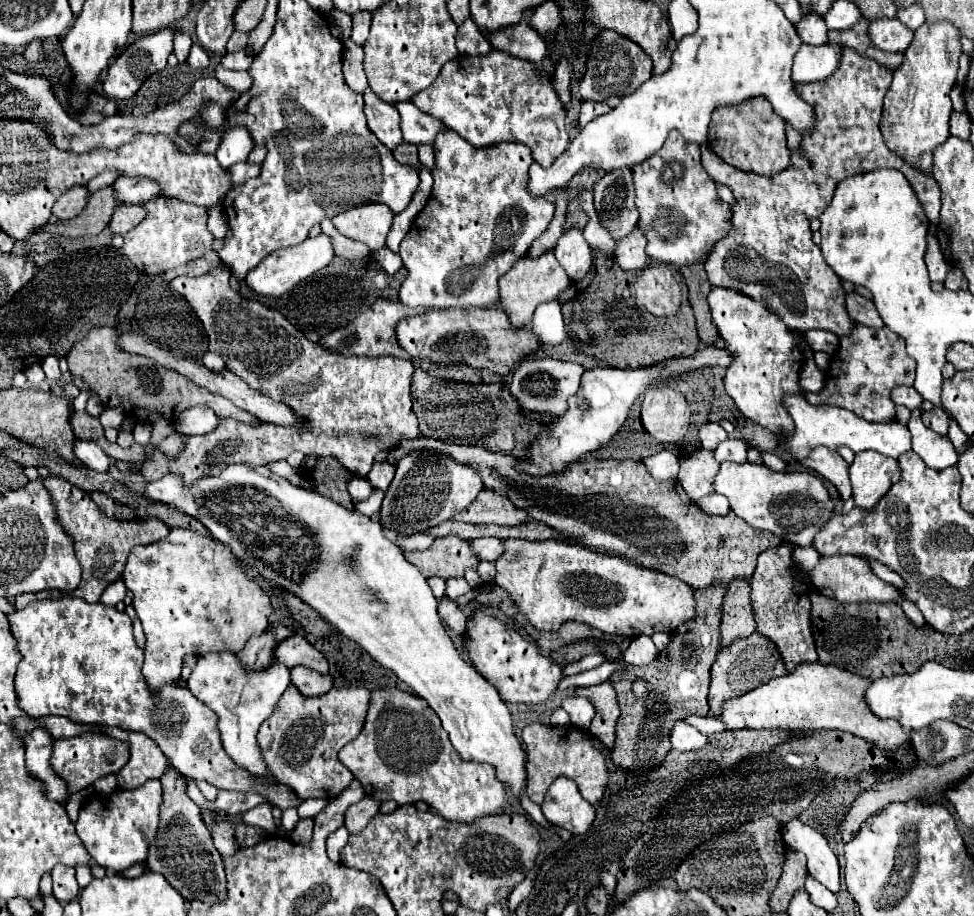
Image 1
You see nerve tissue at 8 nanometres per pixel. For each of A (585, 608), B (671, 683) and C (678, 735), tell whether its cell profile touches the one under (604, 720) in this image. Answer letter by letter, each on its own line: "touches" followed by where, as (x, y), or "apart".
A: apart
B: touches (620, 712)
C: apart

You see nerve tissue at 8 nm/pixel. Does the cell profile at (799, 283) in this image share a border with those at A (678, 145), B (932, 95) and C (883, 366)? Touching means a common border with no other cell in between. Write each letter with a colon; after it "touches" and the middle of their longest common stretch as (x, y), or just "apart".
A: touches (725, 237)
B: touches (884, 140)
C: touches (849, 331)

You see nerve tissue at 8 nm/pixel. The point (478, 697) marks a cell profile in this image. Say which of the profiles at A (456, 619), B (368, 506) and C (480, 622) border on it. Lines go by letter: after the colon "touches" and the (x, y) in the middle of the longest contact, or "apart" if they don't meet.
A: touches (439, 615)
B: touches (362, 513)
C: touches (487, 680)

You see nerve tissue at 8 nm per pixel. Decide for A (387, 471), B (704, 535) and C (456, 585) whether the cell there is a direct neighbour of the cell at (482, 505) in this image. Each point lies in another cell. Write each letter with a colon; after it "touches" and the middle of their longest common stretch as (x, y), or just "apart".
A: apart
B: touches (509, 500)
C: apart

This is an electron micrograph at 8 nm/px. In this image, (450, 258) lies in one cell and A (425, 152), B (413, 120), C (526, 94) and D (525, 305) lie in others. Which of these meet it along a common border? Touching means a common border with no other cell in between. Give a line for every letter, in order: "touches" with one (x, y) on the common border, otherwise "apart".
A: touches (434, 157)
B: touches (437, 135)
C: touches (494, 144)
D: touches (500, 277)

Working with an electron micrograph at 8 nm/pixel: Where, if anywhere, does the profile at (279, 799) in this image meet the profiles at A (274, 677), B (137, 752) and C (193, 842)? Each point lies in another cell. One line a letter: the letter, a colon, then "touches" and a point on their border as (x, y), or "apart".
A: touches (220, 736)
B: touches (142, 733)
C: touches (178, 771)

